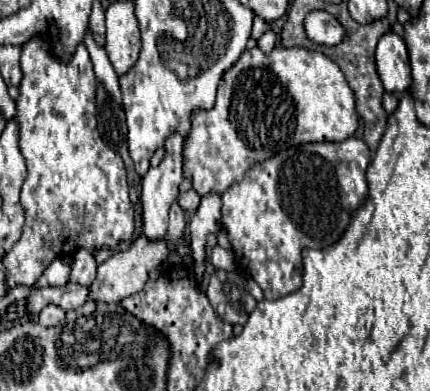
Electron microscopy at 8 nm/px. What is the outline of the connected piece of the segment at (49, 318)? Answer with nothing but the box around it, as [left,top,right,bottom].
[39,305,65,327]

